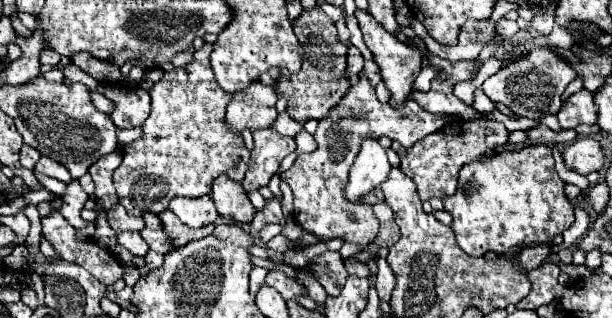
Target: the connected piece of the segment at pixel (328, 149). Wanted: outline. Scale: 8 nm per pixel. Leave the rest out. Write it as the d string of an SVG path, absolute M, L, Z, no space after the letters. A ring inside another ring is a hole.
M364 72L358 74L358 84L350 86L346 96L332 106L332 110L318 122L314 132L314 140L318 148L312 154L300 154L290 170L282 172L282 180L288 182L294 195L294 218L308 232L324 238L342 238L354 244L370 244L380 228L378 218L372 208L344 204L342 188L348 182L348 170L360 150L364 138L380 138L388 136L392 140L400 140L404 148L412 148L418 140L428 134L438 132L448 114L430 114L426 112L412 96L400 106L382 104L376 98L376 90L370 84Z

